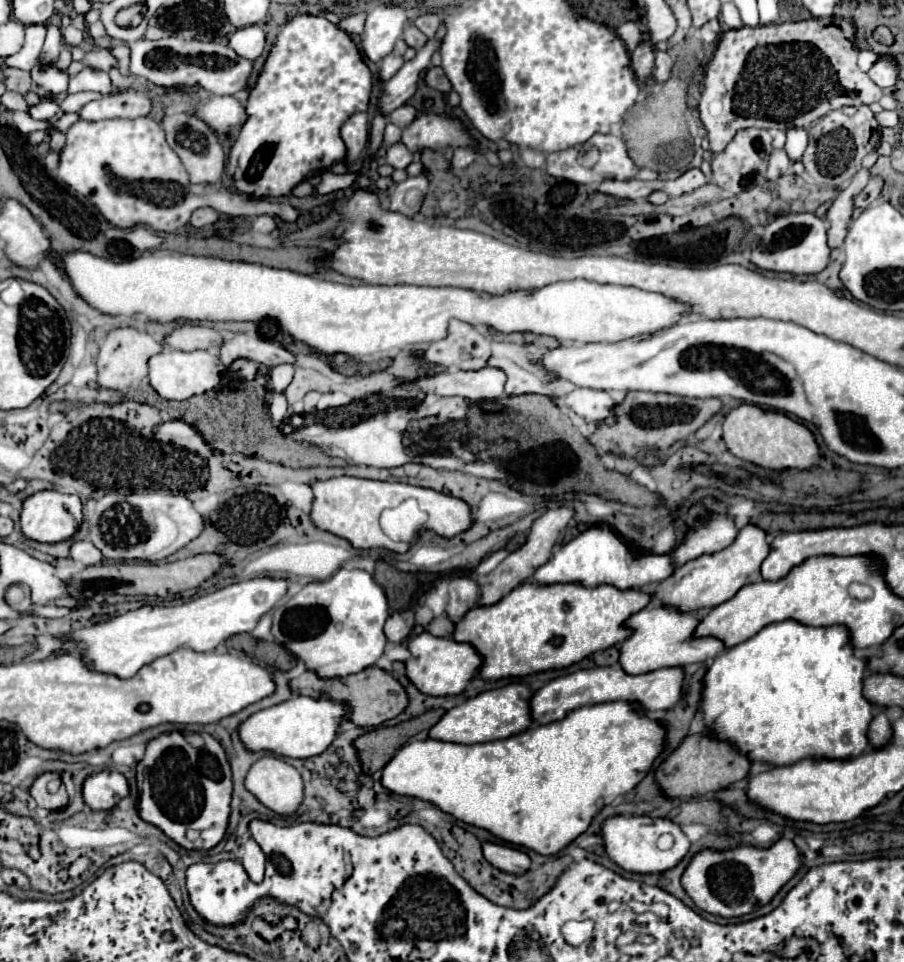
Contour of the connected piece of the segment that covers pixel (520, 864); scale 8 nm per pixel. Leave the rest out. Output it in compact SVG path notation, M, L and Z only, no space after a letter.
M484 841L482 853L484 853L486 861L490 861L490 865L494 865L496 869L502 869L506 873L524 873L530 867L530 857L524 851L508 847L508 845Z

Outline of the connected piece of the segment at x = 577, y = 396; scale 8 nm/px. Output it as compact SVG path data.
M574 389L572 393L560 397L560 405L574 409L586 423L598 423L610 415L610 409L616 401L604 393L594 389Z

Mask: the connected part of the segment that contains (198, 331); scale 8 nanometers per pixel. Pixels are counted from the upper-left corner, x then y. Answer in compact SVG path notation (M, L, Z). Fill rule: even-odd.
M180 325L162 339L164 347L178 349L178 351L218 349L220 343L222 343L222 335L216 329L204 325Z

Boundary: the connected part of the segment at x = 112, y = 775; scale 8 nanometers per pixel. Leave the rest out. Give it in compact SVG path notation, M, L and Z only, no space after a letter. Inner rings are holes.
M100 771L88 775L82 785L84 801L90 809L112 809L120 797L128 795L128 781L118 771Z

